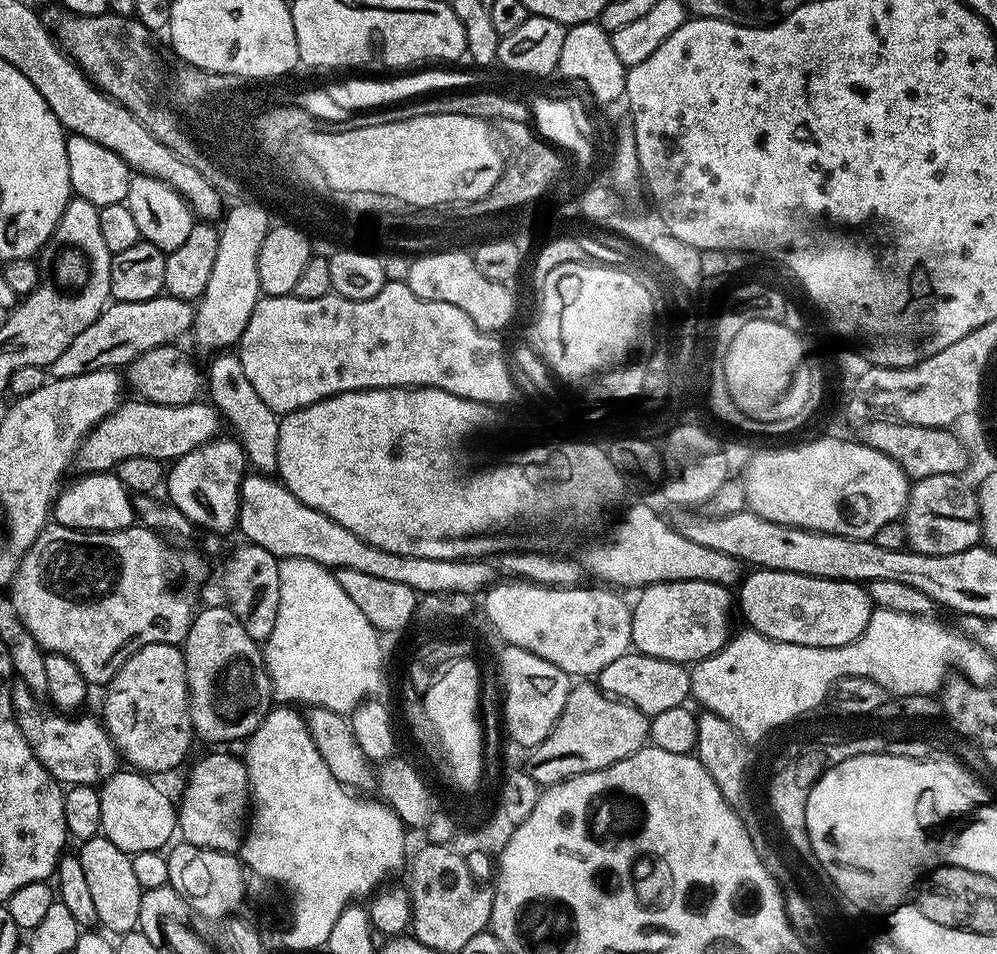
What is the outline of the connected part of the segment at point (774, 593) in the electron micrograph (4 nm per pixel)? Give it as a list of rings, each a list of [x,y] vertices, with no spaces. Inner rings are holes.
[[[756,568],[743,577],[738,585],[738,612],[748,619],[747,627],[754,632],[760,632],[766,638],[810,646],[811,648],[833,648],[846,646],[854,642],[866,630],[866,622],[870,622],[870,614],[874,607],[865,585],[846,582],[845,580],[827,580],[814,578],[806,574],[790,574],[782,570]]]

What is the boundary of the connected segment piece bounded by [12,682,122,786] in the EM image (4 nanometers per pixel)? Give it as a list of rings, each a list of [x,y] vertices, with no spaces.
[[[17,683],[12,690],[12,705],[16,720],[20,724],[26,742],[32,753],[44,763],[44,768],[62,786],[73,784],[103,785],[116,775],[122,764],[122,757],[116,751],[107,727],[99,719],[88,716],[85,720],[69,718],[43,699],[37,699],[24,683]]]

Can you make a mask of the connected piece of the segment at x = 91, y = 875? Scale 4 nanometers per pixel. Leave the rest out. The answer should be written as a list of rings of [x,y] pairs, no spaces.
[[[103,834],[83,841],[79,848],[78,855],[82,862],[82,870],[86,873],[86,883],[100,919],[99,927],[108,934],[133,931],[140,922],[142,898],[145,891],[138,886],[132,856],[118,850],[118,846],[114,846],[114,842],[107,840]]]

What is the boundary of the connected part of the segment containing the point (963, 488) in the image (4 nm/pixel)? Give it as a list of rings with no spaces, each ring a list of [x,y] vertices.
[[[934,474],[911,485],[902,517],[907,547],[922,554],[958,554],[981,543],[980,510],[976,488],[957,474]]]

